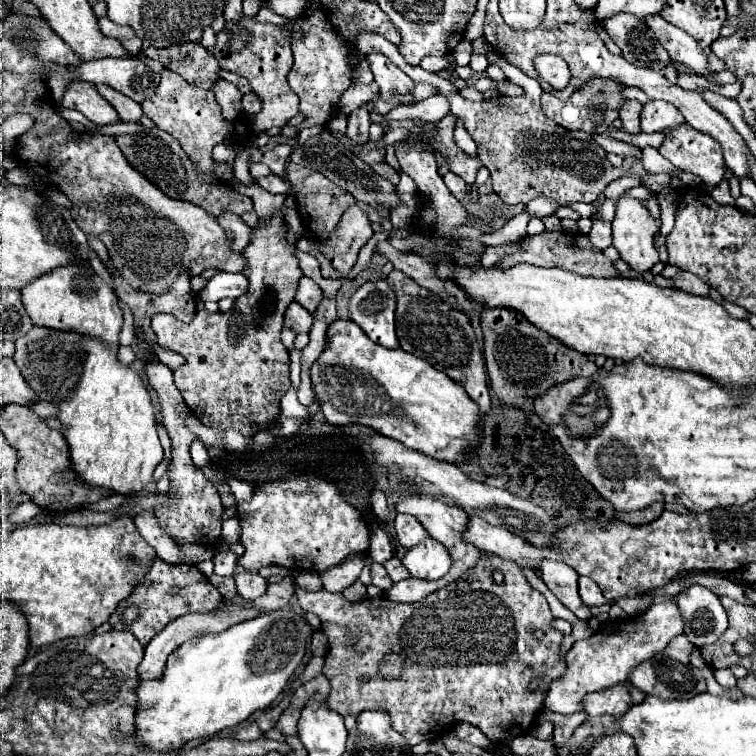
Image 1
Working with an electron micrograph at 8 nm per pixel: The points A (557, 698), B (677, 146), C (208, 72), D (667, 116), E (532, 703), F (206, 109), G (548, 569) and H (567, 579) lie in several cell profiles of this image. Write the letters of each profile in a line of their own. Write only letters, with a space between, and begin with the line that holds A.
A
B
C
D
E
F
G H

